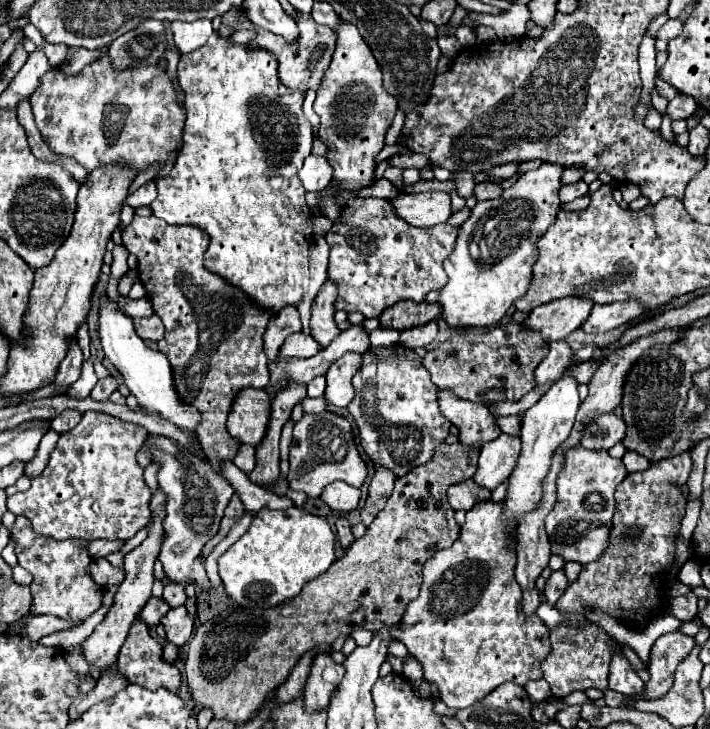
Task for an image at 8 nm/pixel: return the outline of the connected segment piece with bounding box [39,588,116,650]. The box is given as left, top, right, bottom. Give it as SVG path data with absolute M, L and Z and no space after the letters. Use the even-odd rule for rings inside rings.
M108 588L108 590L106 590L106 596L104 596L104 602L106 602L106 604L104 604L102 610L96 611L81 625L45 636L39 640L39 643L43 646L51 646L62 650L67 650L75 644L82 643L104 619L108 608L110 608L110 604L112 604L114 594L116 594L116 588Z

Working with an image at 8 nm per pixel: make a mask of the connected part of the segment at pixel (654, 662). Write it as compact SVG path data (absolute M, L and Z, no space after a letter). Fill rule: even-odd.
M672 632L660 636L650 652L650 680L646 682L646 692L644 696L634 696L634 698L662 698L674 680L676 666L688 656L688 652L694 648L694 638L682 634L682 632Z

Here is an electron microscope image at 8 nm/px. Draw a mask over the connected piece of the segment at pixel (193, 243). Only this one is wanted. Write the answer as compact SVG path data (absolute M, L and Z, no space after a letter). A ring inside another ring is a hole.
M134 216L134 220L122 230L122 244L138 258L140 282L144 284L146 296L154 306L154 314L166 326L166 336L158 342L158 350L166 354L172 364L176 390L182 400L192 402L202 412L202 422L196 432L214 472L222 476L222 464L226 460L234 460L240 444L226 430L226 420L238 392L244 388L264 390L268 386L268 368L262 336L266 332L270 314L246 300L246 296L238 288L232 288L220 276L204 270L202 258L208 248L208 236L196 226L170 226L156 216Z

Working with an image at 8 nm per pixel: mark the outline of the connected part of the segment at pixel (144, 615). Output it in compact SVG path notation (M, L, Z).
M152 596L152 598L148 600L148 604L142 608L140 618L152 628L152 626L158 626L158 624L160 624L160 618L162 618L168 610L170 610L170 606L166 604L164 598L156 598L156 596Z

